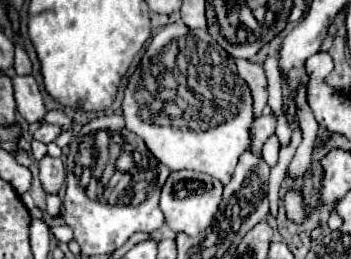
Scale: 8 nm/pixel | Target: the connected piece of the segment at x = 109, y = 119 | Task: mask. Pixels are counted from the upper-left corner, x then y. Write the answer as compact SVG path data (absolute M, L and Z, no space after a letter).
M99 114L95 120L83 126L85 134L95 134L97 130L111 130L111 132L121 132L125 128L125 122L122 115L117 114Z

